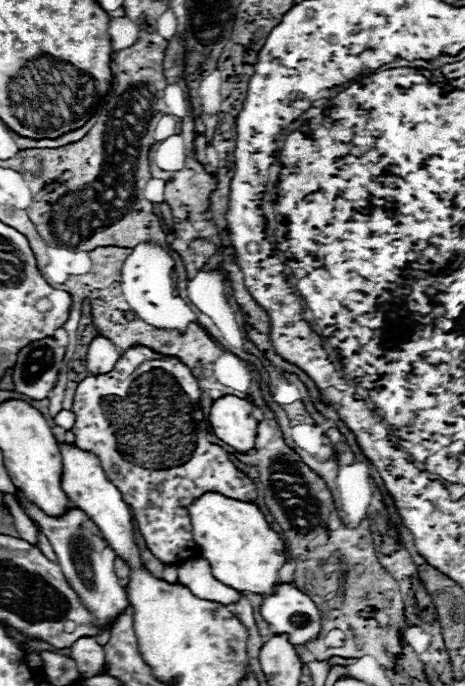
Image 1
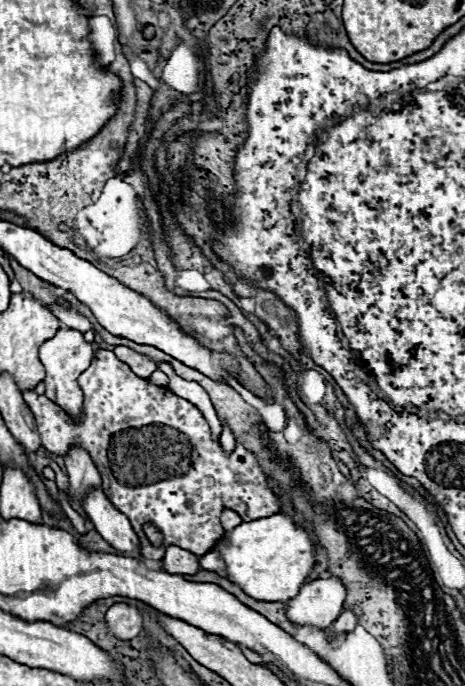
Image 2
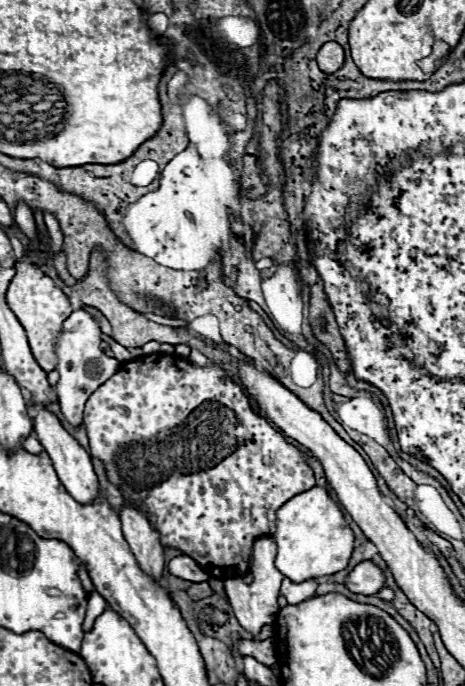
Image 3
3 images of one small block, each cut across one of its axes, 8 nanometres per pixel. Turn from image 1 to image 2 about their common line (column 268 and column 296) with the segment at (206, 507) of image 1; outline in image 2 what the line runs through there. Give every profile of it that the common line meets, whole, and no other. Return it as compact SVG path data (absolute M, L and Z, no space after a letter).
M272 514L268 518L242 522L230 532L226 544L222 536L212 550L218 552L226 564L224 576L240 586L244 594L260 602L286 602L298 594L312 570L312 548L308 534L298 528L290 516Z

